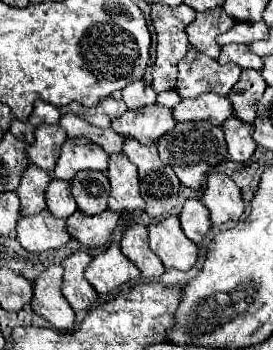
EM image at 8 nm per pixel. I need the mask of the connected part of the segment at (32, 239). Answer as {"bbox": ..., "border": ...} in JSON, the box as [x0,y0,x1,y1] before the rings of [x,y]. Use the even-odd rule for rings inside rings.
{"bbox":[17,209,71,253],"border":[[[47,209],[37,215],[21,217],[17,225],[17,241],[29,253],[41,253],[63,247],[71,235],[67,233],[65,221],[53,217]]]}

